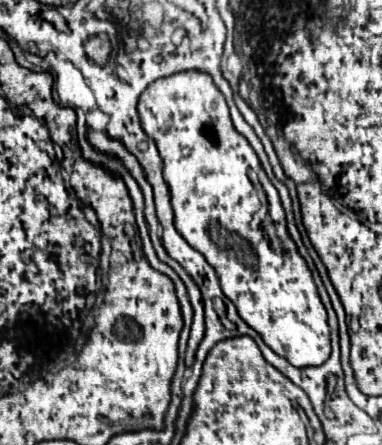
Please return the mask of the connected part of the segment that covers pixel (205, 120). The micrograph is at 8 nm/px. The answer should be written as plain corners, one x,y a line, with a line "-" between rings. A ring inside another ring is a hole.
200,70
176,72
166,78
154,80
140,96
138,104
140,124
148,136
158,146
158,152
164,160
164,180
168,182
172,208
174,208
174,226
180,236
196,248
208,264
216,270
220,278
222,292
234,302
240,318
254,328
264,342
282,358
286,358
296,368
320,366
330,356
330,326
328,314
320,300
314,282
290,282
286,280
282,256
274,252
270,238
264,230
252,230
252,218
260,210
260,196
250,174
258,176
266,196
278,196
276,188
270,184
266,172
260,166
260,160
254,148
240,136
230,120
230,112
222,92
216,88
212,76

